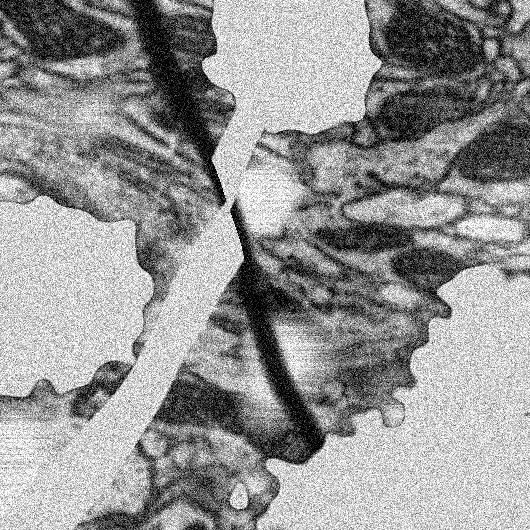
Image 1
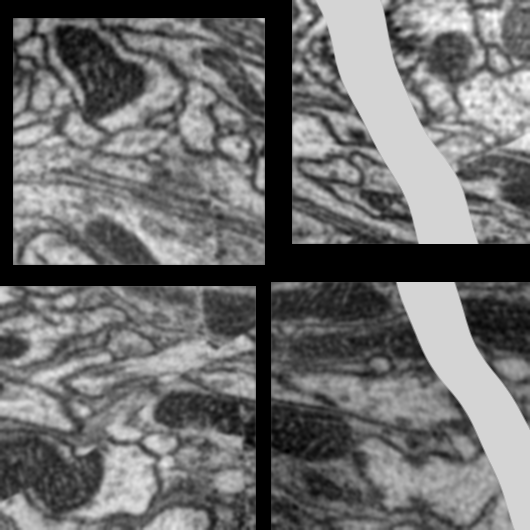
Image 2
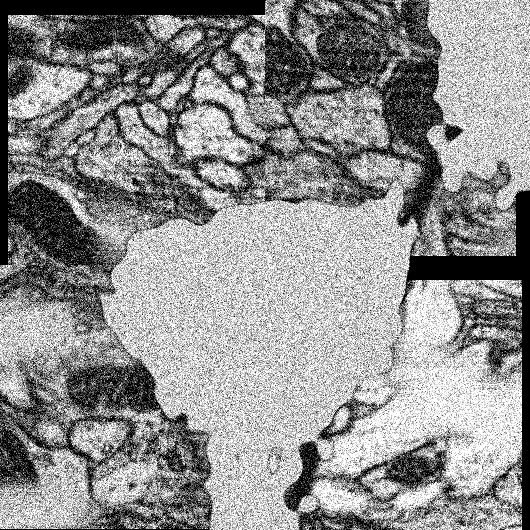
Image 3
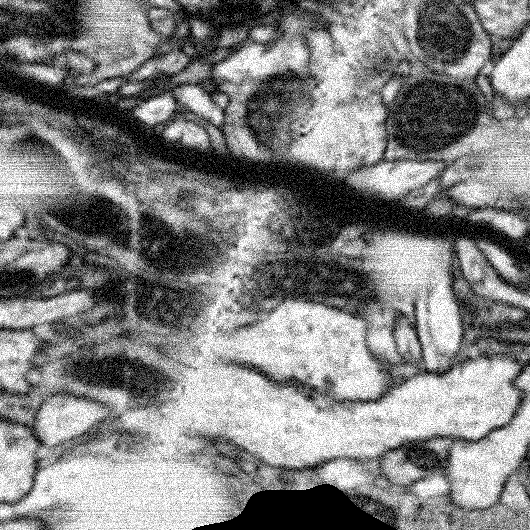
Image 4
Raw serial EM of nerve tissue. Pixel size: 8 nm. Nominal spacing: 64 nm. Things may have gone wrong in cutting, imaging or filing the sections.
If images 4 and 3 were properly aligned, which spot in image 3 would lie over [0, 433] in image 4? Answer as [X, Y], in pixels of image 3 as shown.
[50, 462]

